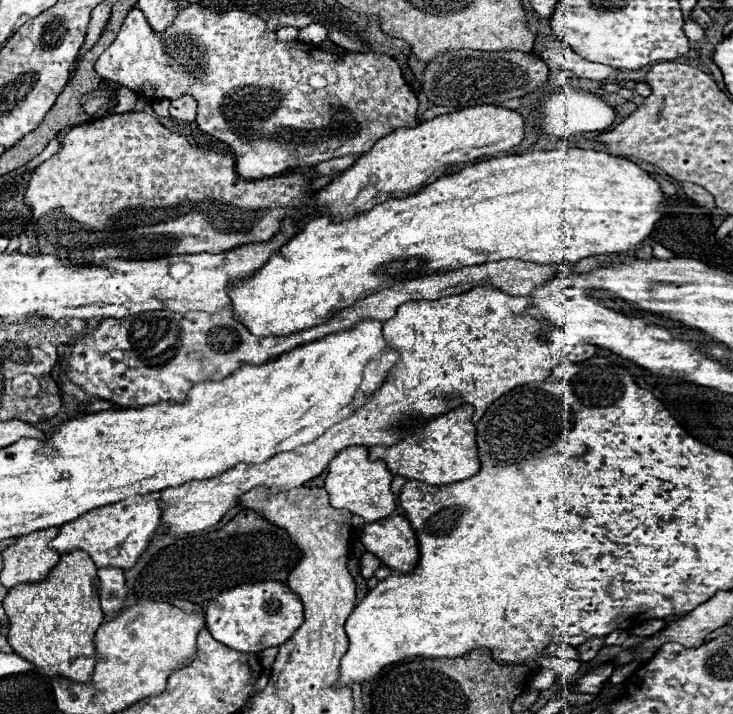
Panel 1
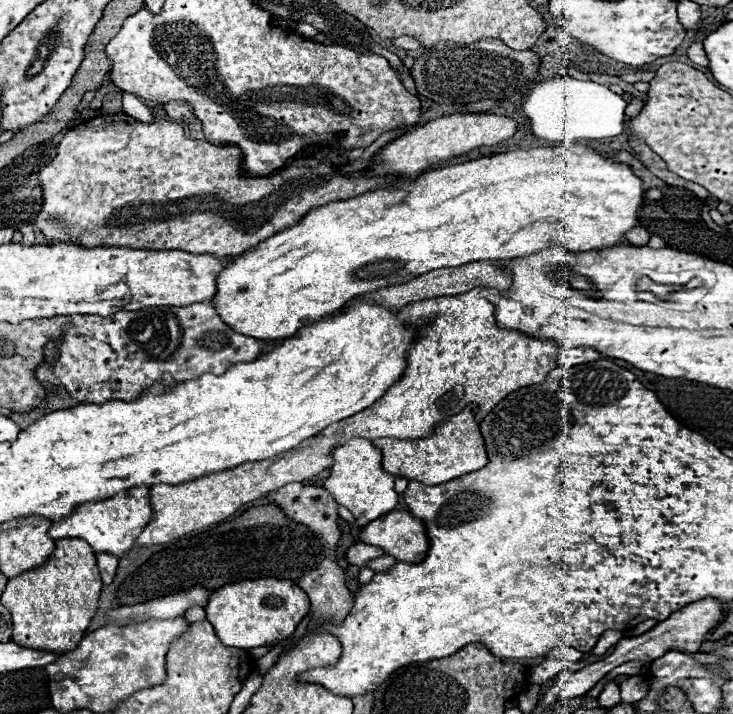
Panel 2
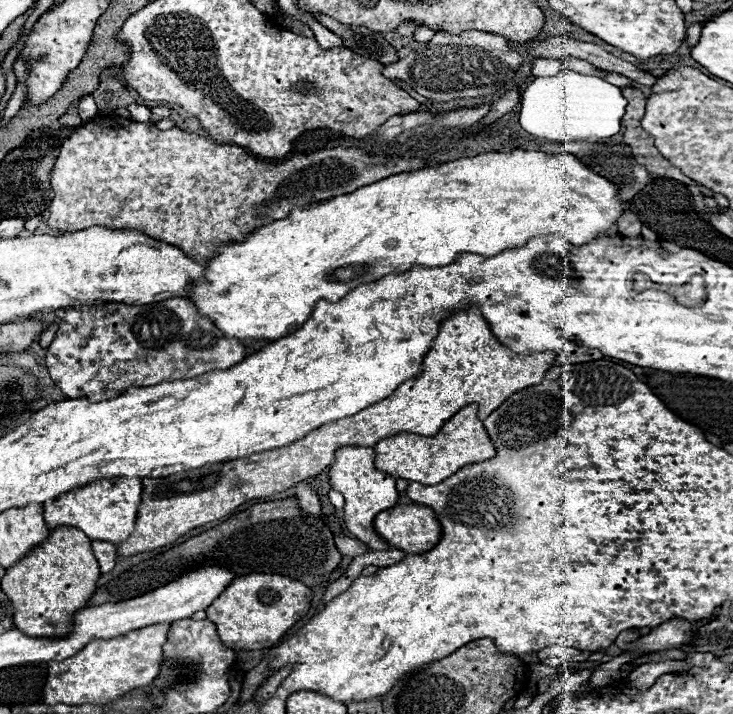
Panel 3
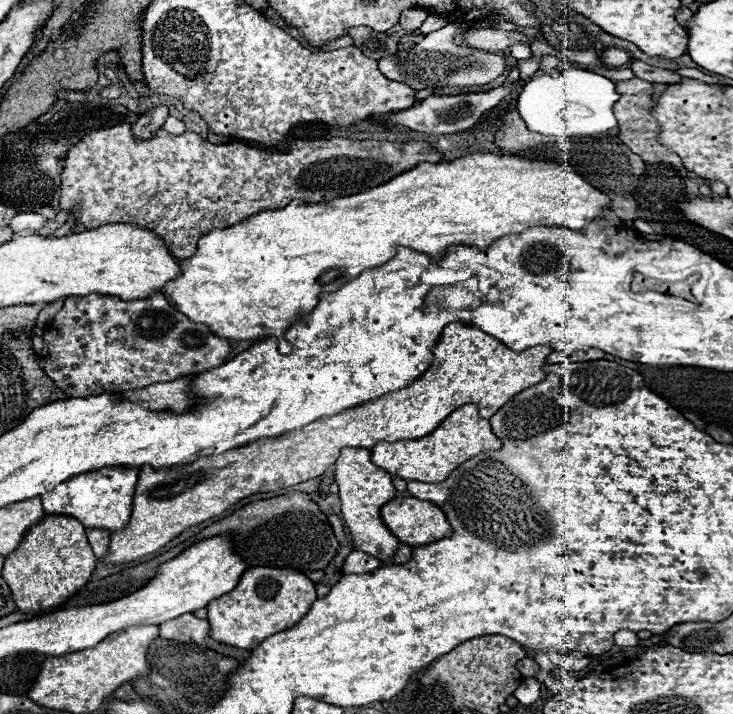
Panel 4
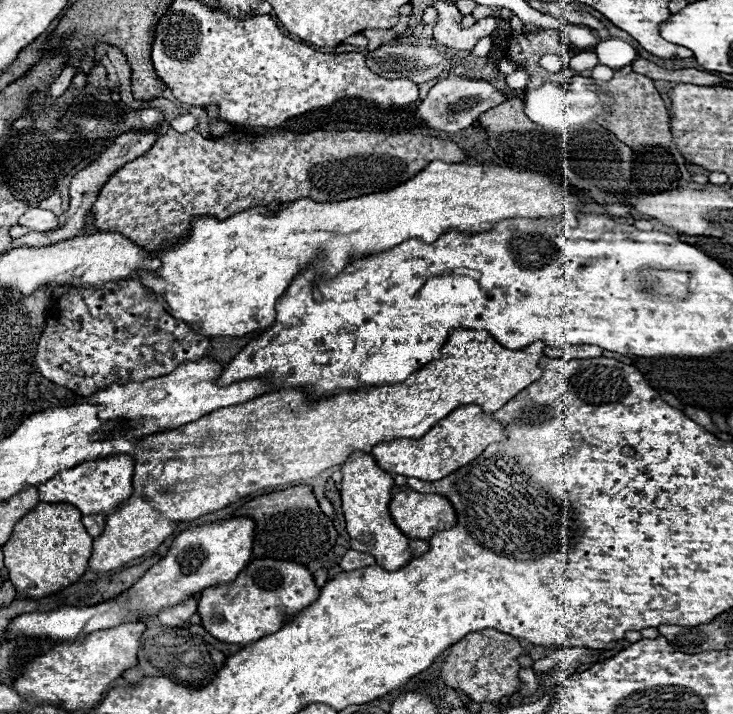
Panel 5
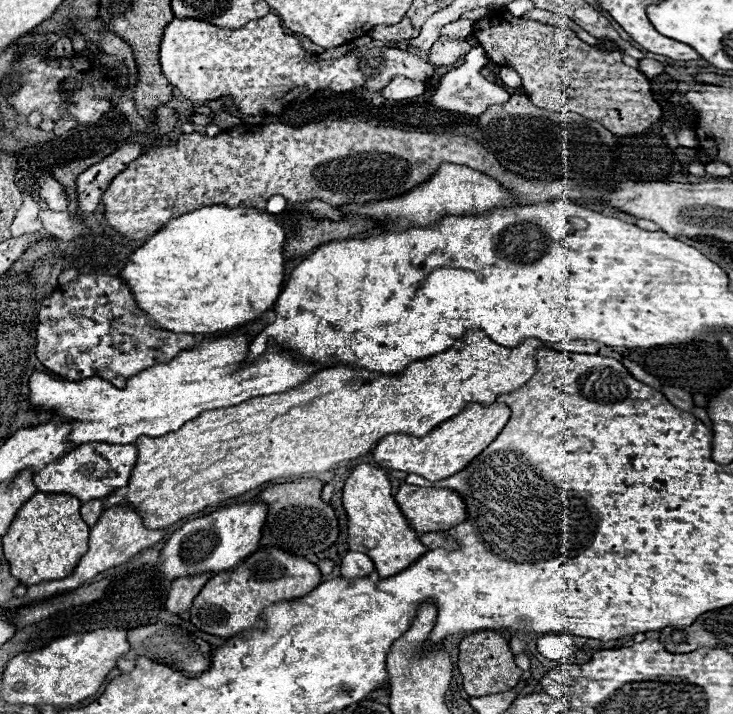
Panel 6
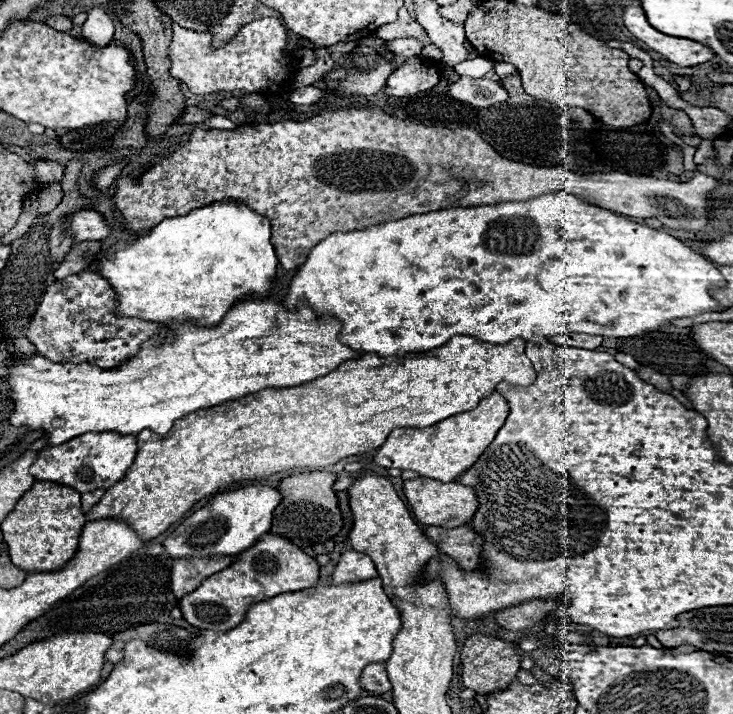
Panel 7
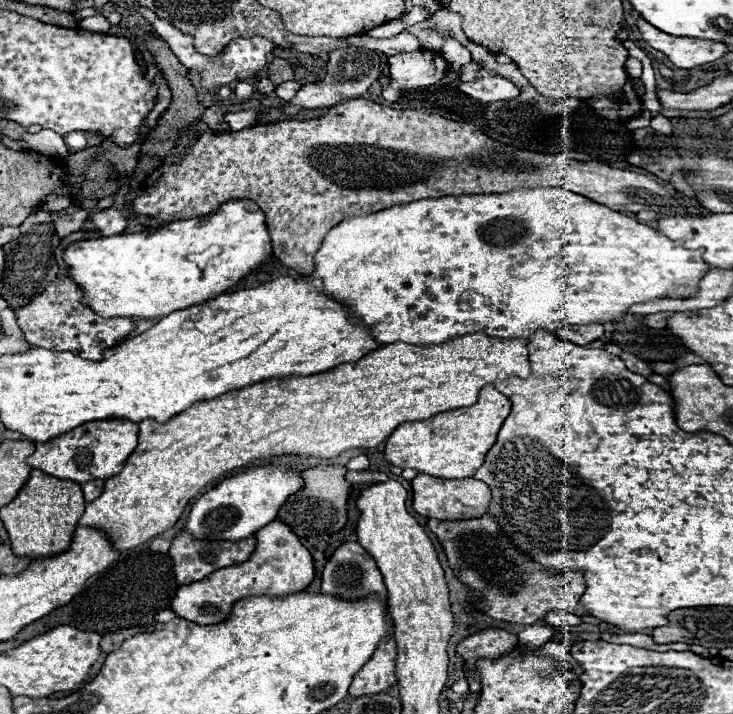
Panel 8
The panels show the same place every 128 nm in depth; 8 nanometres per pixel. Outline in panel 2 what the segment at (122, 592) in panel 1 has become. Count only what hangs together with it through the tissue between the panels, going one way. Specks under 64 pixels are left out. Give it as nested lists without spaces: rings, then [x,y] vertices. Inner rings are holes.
[[[96,554],[96,558],[98,558],[98,570],[102,576],[102,582],[104,582],[104,586],[108,586],[110,582],[114,582],[118,558],[110,558],[110,554]]]

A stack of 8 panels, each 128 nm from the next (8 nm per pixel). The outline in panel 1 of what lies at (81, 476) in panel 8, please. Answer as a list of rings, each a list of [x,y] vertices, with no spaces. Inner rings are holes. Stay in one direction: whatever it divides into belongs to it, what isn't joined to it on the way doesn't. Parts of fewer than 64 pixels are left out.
[[[150,494],[126,498],[110,506],[94,508],[88,514],[76,518],[74,522],[66,522],[60,528],[58,536],[50,542],[50,548],[60,554],[72,554],[76,550],[84,550],[90,554],[90,558],[98,568],[130,570],[136,566],[138,558],[146,552],[154,532],[160,526],[160,518],[162,510]]]

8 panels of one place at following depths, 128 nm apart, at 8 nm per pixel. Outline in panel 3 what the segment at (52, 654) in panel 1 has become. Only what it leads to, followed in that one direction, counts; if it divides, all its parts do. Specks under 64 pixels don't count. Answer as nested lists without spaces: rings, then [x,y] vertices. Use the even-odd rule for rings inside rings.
[[[54,530],[48,540],[16,562],[2,578],[2,590],[14,608],[14,624],[32,638],[64,638],[74,628],[74,614],[88,608],[100,578],[90,540],[82,530]]]

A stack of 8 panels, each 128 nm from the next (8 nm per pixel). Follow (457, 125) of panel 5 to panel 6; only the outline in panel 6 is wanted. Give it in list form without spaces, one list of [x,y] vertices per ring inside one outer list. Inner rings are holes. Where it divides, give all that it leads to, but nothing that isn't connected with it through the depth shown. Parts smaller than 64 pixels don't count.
[[[474,46],[466,56],[464,56],[464,62],[462,66],[446,72],[442,78],[440,78],[440,84],[436,88],[436,92],[432,94],[430,98],[430,104],[440,108],[440,110],[448,110],[452,114],[466,114],[466,116],[480,116],[488,106],[492,104],[502,104],[502,102],[508,102],[510,94],[504,90],[504,88],[498,88],[496,84],[488,82],[480,70],[484,68],[484,64],[488,62],[486,58],[486,52],[482,46]]]

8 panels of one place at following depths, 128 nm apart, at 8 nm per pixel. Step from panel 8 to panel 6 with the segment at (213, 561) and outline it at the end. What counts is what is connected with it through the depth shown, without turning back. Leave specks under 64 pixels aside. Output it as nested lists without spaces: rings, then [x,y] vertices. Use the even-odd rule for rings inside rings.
[[[202,574],[202,578],[178,578],[178,582],[172,582],[168,600],[166,600],[166,610],[170,614],[180,614],[180,612],[188,612],[196,594],[202,590],[202,586],[208,582],[210,578],[206,578],[206,574]]]

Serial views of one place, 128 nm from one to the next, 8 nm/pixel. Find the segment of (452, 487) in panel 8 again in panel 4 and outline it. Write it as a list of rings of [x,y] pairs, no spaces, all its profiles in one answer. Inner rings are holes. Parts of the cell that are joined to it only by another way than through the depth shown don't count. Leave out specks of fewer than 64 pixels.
[[[394,498],[380,510],[380,518],[402,544],[410,546],[426,546],[452,534],[444,512],[418,498]]]

